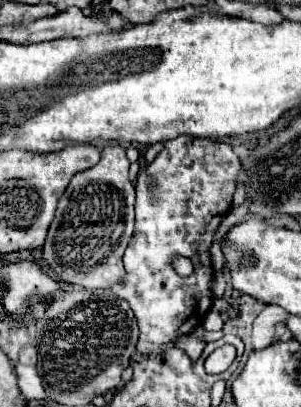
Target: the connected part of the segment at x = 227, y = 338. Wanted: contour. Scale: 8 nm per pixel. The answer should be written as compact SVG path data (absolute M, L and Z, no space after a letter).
M225 335L221 339L214 341L214 343L206 345L206 349L204 349L202 357L208 357L208 355L210 355L214 349L218 349L218 347L222 347L222 345L226 344L234 345L237 350L237 355L243 355L245 349L243 341L235 335Z

